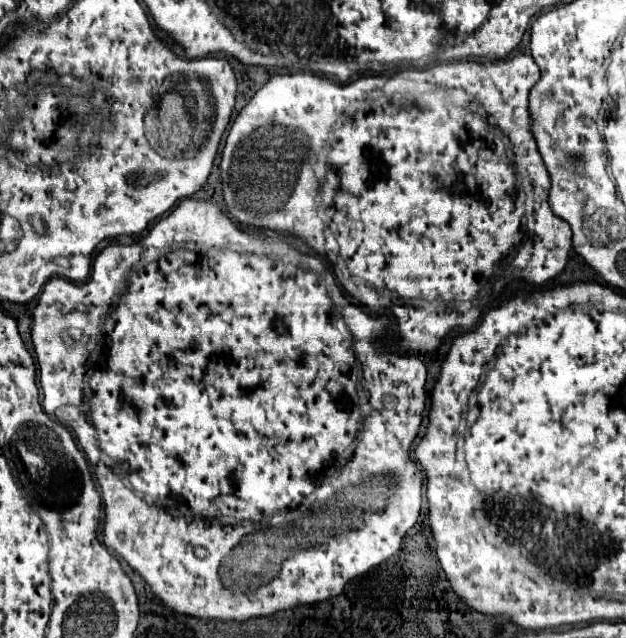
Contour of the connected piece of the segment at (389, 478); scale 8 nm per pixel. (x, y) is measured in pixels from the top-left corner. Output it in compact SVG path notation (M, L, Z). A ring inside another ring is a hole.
M186 198L186 200L184 200L184 202L180 202L180 204L178 204L178 206L176 206L176 208L174 208L174 210L172 210L172 212L170 212L170 214L168 214L168 216L166 216L166 218L162 218L162 220L160 220L160 222L158 222L158 224L156 224L156 226L154 226L154 228L152 228L152 232L150 232L150 236L148 236L148 238L144 238L144 240L142 240L142 242L140 242L140 244L136 244L136 246L122 246L122 244L110 244L110 246L108 246L108 248L104 248L104 250L102 250L102 252L100 252L100 254L98 254L98 256L96 256L96 260L94 260L94 266L92 266L92 268L94 268L94 270L92 270L92 274L90 274L90 280L88 280L88 282L84 282L84 284L74 284L74 282L68 282L68 280L64 280L64 278L52 278L52 280L50 280L50 282L48 282L48 284L46 284L46 286L44 286L44 292L42 292L42 296L40 296L40 300L38 300L38 306L36 306L36 310L34 310L34 324L32 324L32 342L34 342L34 350L36 350L36 358L38 358L38 364L40 364L40 384L42 384L42 390L44 390L44 402L42 402L42 406L44 406L44 410L46 410L46 414L52 414L52 416L56 416L56 418L60 418L60 414L62 414L62 410L64 410L64 408L66 408L66 406L76 406L76 408L78 408L78 410L82 410L82 414L80 414L80 416L78 416L78 418L76 418L76 420L68 420L68 422L66 422L66 424L64 424L64 426L70 426L70 428L72 428L72 430L74 430L74 432L76 432L76 436L78 436L78 440L80 440L80 444L82 444L82 446L84 446L84 452L86 452L86 454L88 454L88 460L90 460L90 464L92 464L92 466L94 466L94 468L96 468L96 476L98 476L98 484L100 484L100 490L102 490L102 500L104 500L104 510L106 510L106 524L104 524L104 544L106 544L106 546L108 546L108 548L110 548L110 550L114 550L114 552L118 552L118 554L120 554L120 556L122 556L122 558L124 558L124 560L126 560L126 562L128 562L128 564L130 564L130 566L132 566L132 568L134 568L134 570L136 570L136 572L140 572L140 574L142 574L142 578L144 578L144 580L146 580L146 582L148 582L148 584L150 584L150 588L152 588L152 592L154 592L154 594L156 594L156 596L158 596L158 598L160 598L160 600L162 600L162 602L164 602L164 604L166 604L166 606L168 606L168 608L170 608L170 610L174 610L174 612L180 612L180 614L192 614L192 616L196 616L196 618L216 618L216 620L238 620L238 622L244 622L244 620L248 620L248 618L254 618L254 616L270 616L270 614L276 614L276 612L280 612L280 610L288 610L288 608L294 608L294 606L298 606L298 604L316 604L316 602L324 602L324 600L330 600L330 598L334 598L334 596L338 596L338 594L340 594L340 592L342 592L342 590L344 590L344 586L346 586L346 584L348 584L348 582L350 582L350 580L352 580L352 578L358 578L358 576L362 576L362 574L366 574L366 572L368 572L368 570L372 570L372 568L374 568L374 566L378 566L378 564L382 564L382 562L384 562L384 560L388 560L388 558L390 558L390 556L394 556L394 554L396 554L396 552L398 552L398 550L400 550L400 544L402 544L402 538L404 538L404 536L406 536L406 532L408 532L408 530L410 530L410 528L412 528L412 526L414 526L414 524L416 524L416 520L418 520L418 514L420 514L420 506L422 506L422 486L424 486L424 481L425 481L425 474L424 474L424 472L423 472L423 471L422 471L422 470L421 470L421 469L420 469L420 467L419 467L419 466L418 466L418 465L417 465L417 464L416 464L416 463L415 463L415 462L414 462L414 461L413 461L413 460L412 460L412 459L411 459L411 457L410 457L410 450L412 450L412 444L414 444L414 440L416 440L416 436L418 436L418 432L420 432L420 424L422 424L422 418L424 418L424 408L426 408L426 392L424 392L424 384L426 384L426 366L425 366L425 365L424 365L424 364L422 364L422 362L420 362L420 360L418 360L418 358L416 358L416 356L398 356L398 354L390 354L390 352L386 352L386 350L384 350L384 342L378 342L378 360L376 360L376 336L374 336L374 334L368 334L368 332L358 332L358 306L352 306L352 304L348 304L348 302L346 302L346 304L342 304L342 306L334 306L334 304L332 304L332 300L330 300L330 296L328 296L328 294L326 294L326 288L324 288L324 280L322 280L322 278L320 278L320 276L316 276L316 274L312 274L312 272L308 272L308 270L306 270L306 268L300 268L300 266L292 266L292 264L282 264L282 262L280 262L280 260L272 260L272 258L262 258L262 256L254 256L254 254L238 254L238 252L232 252L232 250L228 250L228 248L222 248L222 246L232 246L232 240L244 240L244 244L242 244L242 242L240 242L240 244L238 244L238 246L248 246L248 242L250 242L250 240L260 240L260 238L256 238L256 236L250 236L250 234L246 234L246 232L242 232L242 230L240 230L240 228L238 228L238 226L236 226L236 224L234 224L234 222L232 222L232 220L230 220L230 218L228 218L228 216L226 216L226 214L224 214L224 212L220 212L220 206L218 206L218 204L216 204L216 202L214 202L214 200L196 200L196 198ZM190 244L194 244L194 246L198 246L198 248L222 248L222 250L210 250L210 252L208 252L208 254L196 254L196 252L188 252L188 250L174 250L174 248L186 248L186 246L190 246ZM148 246L154 246L154 248L158 248L158 246L160 246L160 248L164 248L164 250L166 250L166 252L168 252L168 250L170 250L170 248L172 248L172 250L174 250L174 252L168 252L168 254L164 254L164 256L162 256L162 258L158 258L158 260L154 260L154 262L148 262L148 264L144 264L144 266L140 266L140 268L136 268L136 270L132 270L132 268L134 268L134 266L136 266L136 264L138 264L138 262L140 262L140 256L142 256L142 252L144 252L144 250L146 250L146 248L148 248ZM110 306L114 306L114 308L112 308L112 312L110 312L110 314L108 314L108 316L106 316L106 320L104 320L104 326L102 326L102 336L100 336L100 338L98 338L98 340L96 340L96 342L92 342L92 346L100 346L100 360L98 360L98 356L94 356L94 364L92 364L92 362L90 362L90 360L92 360L92 350L90 350L90 358L88 358L88 344L90 344L90 340L94 340L94 338L96 338L96 336L98 336L98 332L100 332L100 320L102 320L102 318L104 318L104 314L106 314L106 312L108 312L108 310L110 310ZM378 364L380 364L380 366L382 366L382 368L384 368L384 380L386 380L386 390L388 390L388 394L390 394L390 400L392 400L392 398L394 398L394 400L396 400L396 402L398 402L398 404L396 404L396 402L394 402L394 408L396 408L396 406L398 406L398 408L396 408L396 410L398 410L398 412L396 412L396 414L394 414L394 420L390 420L390 424L388 424L388 420L386 420L386 418L384 418L384 420L382 420L382 418L380 418L380 420L374 420L374 422L376 422L376 424L378 424L378 432L376 432L376 430L374 430L374 432L368 432L368 430L366 430L366 432L362 432L362 430L360 430L360 432L358 432L358 422L360 422L360 412L358 412L358 404L360 404L360 402L358 402L358 396L356 396L356 386L358 386L358 380L360 380L360 376L362 376L362 370L364 370L364 372L368 372L368 374L370 374L370 376L368 376L368 378L366 378L366 392L365 392L365 396L366 396L366 397L367 397L367 399L368 399L368 402L369 402L369 404L370 404L370 406L372 406L372 412L382 412L382 408L386 408L386 396L382 396L382 394L380 394L380 392L382 392L382 368L378 368ZM88 368L94 368L94 372L92 372L92 376L90 376L90 390L92 390L92 394L90 394L90 396L88 396L88 406L86 406L86 408L84 408L84 392L82 392L82 388L84 388L84 376L86 376L86 370L88 370ZM352 442L354 442L354 444L356 444L356 446L354 446L354 450L352 450L352 458L350 458L350 460L346 460L346 458L344 458L344 456L350 456L350 446L352 446ZM320 478L324 478L324 486L326 486L326 488L330 488L330 490L332 490L332 492L334 492L334 500L316 500L316 498L318 498L318 480L320 480ZM148 500L158 500L158 502L160 502L160 506L154 506L154 508L150 508L150 504L148 504ZM168 500L182 500L182 504L178 504L178 506L170 506L170 502L168 502ZM282 538L284 538L284 540L286 540L286 544L284 544L284 548L288 548L288 556L286 556L286 560L284 560L284 562L280 562L280 572L278 572L278 546L280 546L280 548L282 548L282 544L278 544L278 540L282 540ZM196 546L204 546L204 548L206 548L206 550L208 550L208 556L206 556L206 558L196 558L196 554L194 554L194 548L196 548Z

